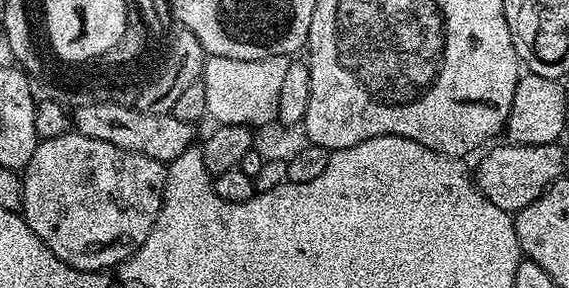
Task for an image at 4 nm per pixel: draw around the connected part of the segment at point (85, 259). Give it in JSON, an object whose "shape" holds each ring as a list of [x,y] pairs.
{"shape":[[[73,130],[56,138],[39,140],[31,160],[20,172],[22,185],[24,186],[24,206],[21,215],[26,217],[26,225],[34,231],[36,238],[40,238],[40,242],[44,242],[44,246],[48,246],[48,250],[52,250],[52,254],[56,254],[56,258],[60,258],[68,266],[85,272],[99,272],[105,268],[114,268],[120,262],[128,259],[148,238],[148,234],[160,214],[162,195],[166,189],[166,169],[167,165],[165,163],[145,157],[144,154],[133,153],[130,150],[120,150],[120,146],[112,146],[112,142],[100,142],[100,138],[88,138],[84,134]]]}

